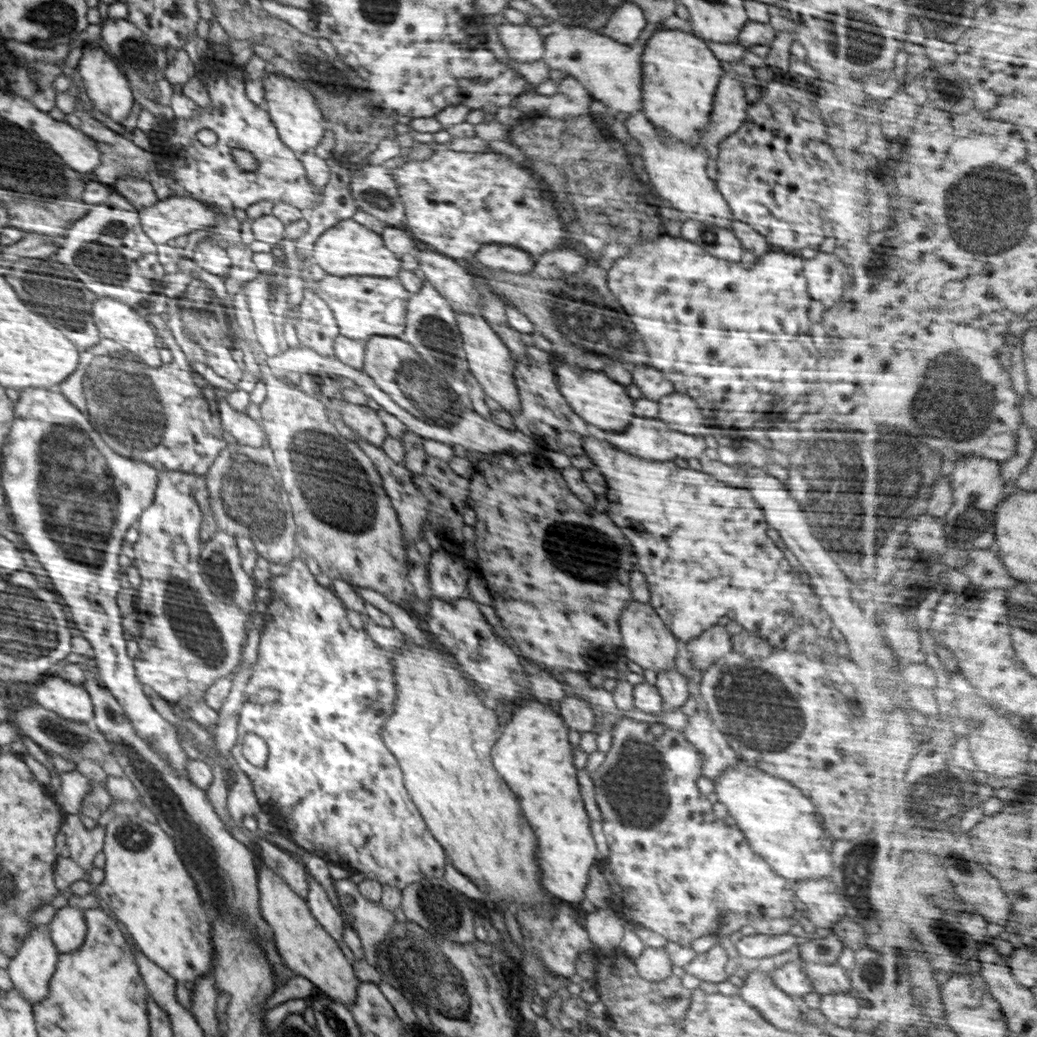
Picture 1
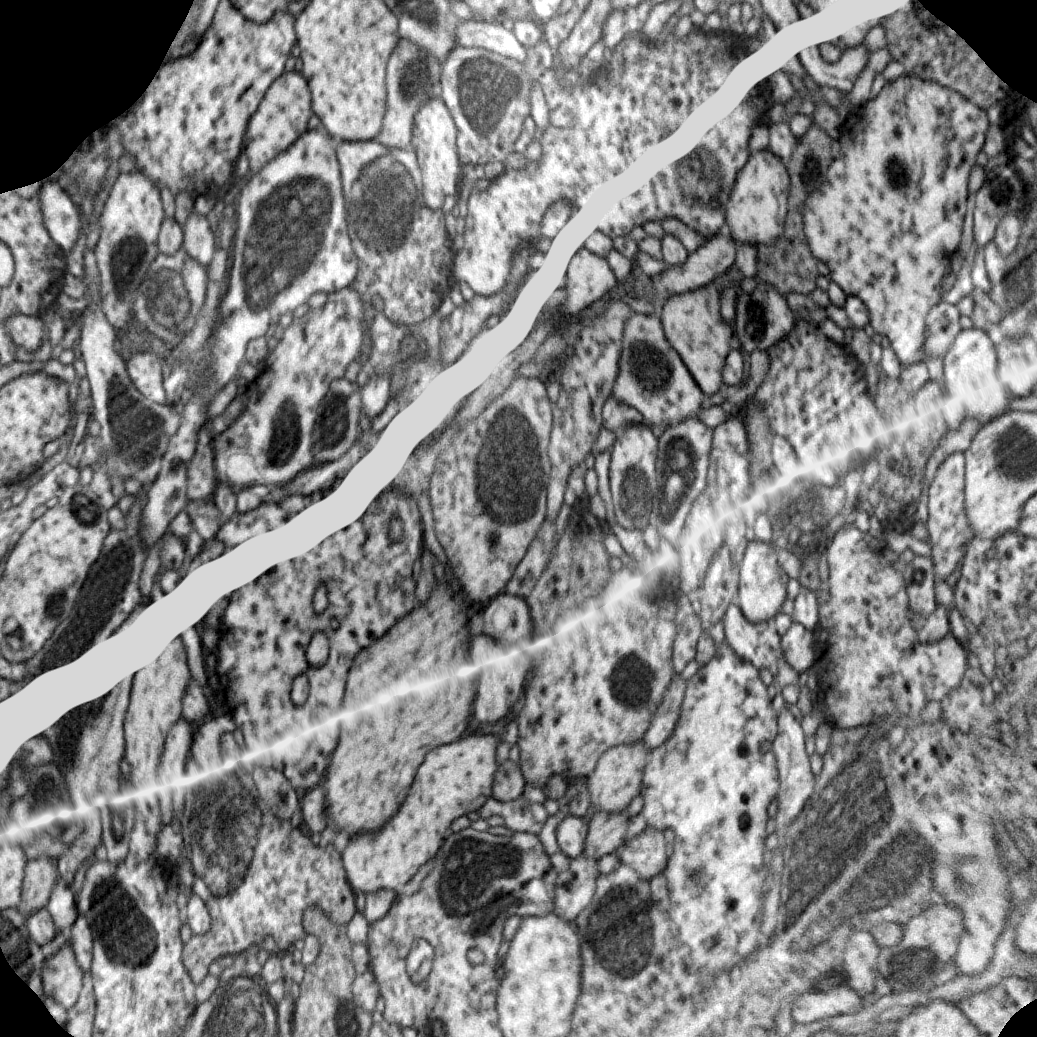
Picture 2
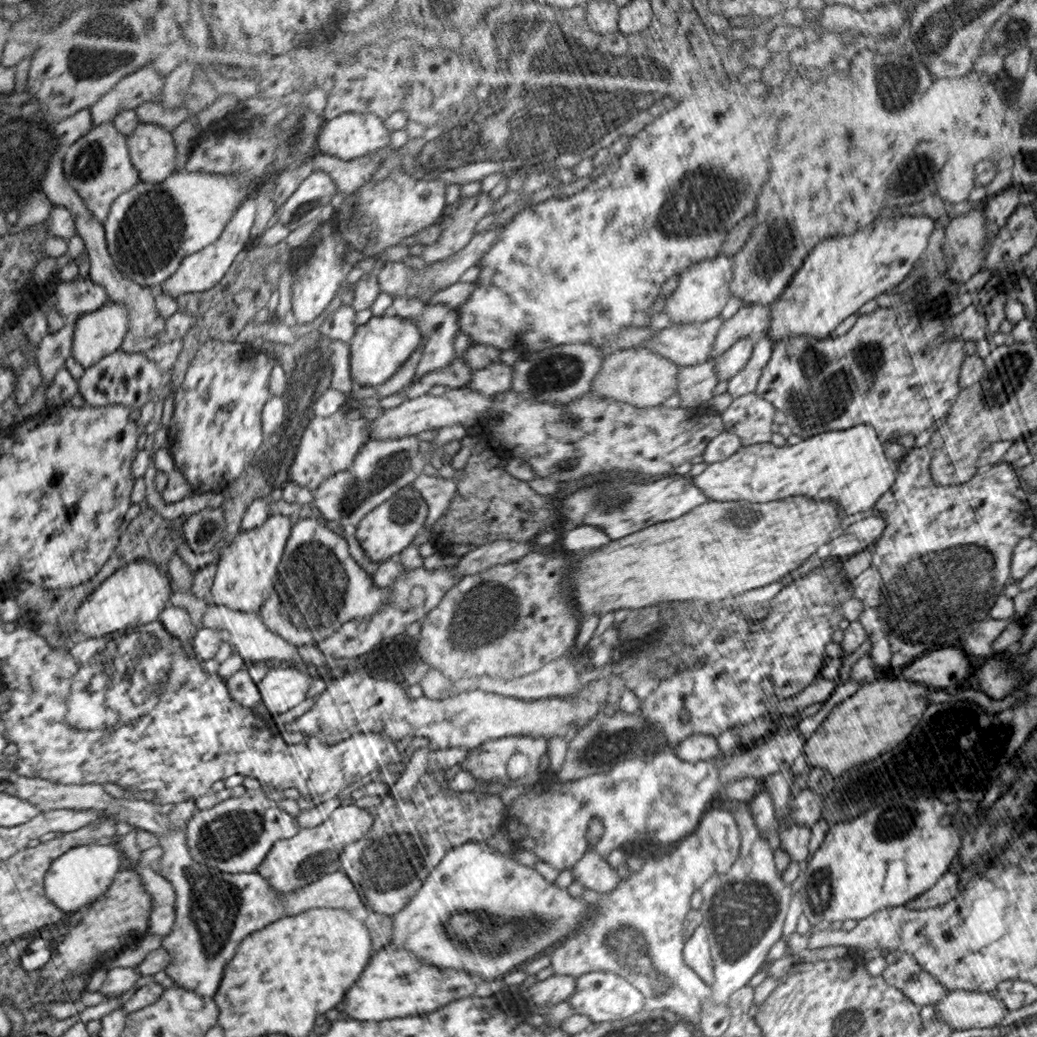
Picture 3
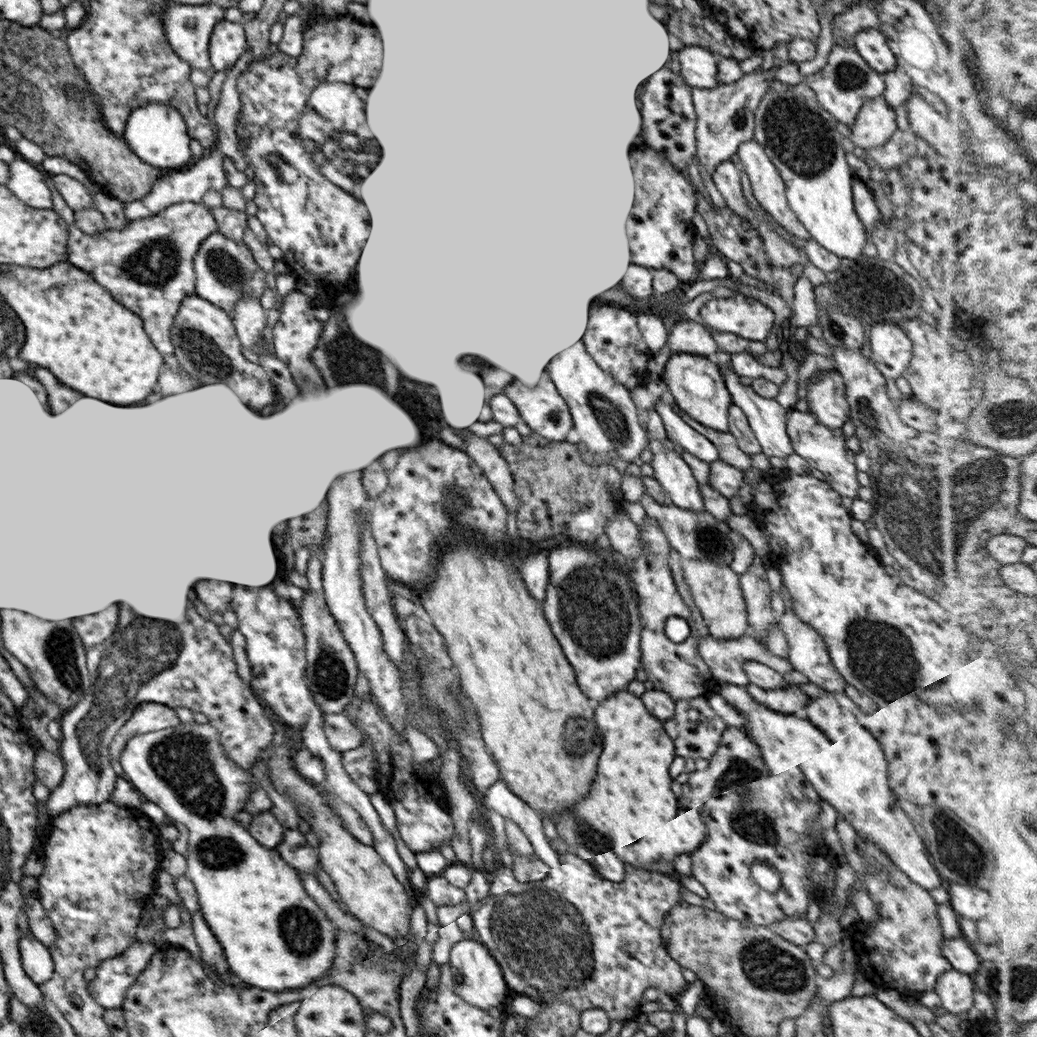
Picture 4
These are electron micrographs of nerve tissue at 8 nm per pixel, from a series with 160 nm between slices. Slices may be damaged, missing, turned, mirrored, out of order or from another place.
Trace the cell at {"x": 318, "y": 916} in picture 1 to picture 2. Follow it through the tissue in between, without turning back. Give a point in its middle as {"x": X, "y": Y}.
{"x": 177, "y": 750}

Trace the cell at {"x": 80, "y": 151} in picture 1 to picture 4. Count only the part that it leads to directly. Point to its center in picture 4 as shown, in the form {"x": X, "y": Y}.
{"x": 157, "y": 133}

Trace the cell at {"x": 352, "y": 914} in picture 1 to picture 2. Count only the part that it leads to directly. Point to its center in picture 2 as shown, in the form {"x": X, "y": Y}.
{"x": 206, "y": 750}

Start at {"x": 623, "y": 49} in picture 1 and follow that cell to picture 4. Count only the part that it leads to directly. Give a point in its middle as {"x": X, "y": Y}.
{"x": 698, "y": 66}

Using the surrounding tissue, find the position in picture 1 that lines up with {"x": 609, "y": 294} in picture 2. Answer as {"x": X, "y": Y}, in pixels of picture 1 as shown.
{"x": 278, "y": 286}

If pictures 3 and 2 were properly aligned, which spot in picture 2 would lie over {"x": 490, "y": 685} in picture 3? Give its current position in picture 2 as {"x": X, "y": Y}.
{"x": 461, "y": 420}

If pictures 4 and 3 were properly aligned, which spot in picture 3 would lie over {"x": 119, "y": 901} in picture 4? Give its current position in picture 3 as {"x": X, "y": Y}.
{"x": 858, "y": 984}

